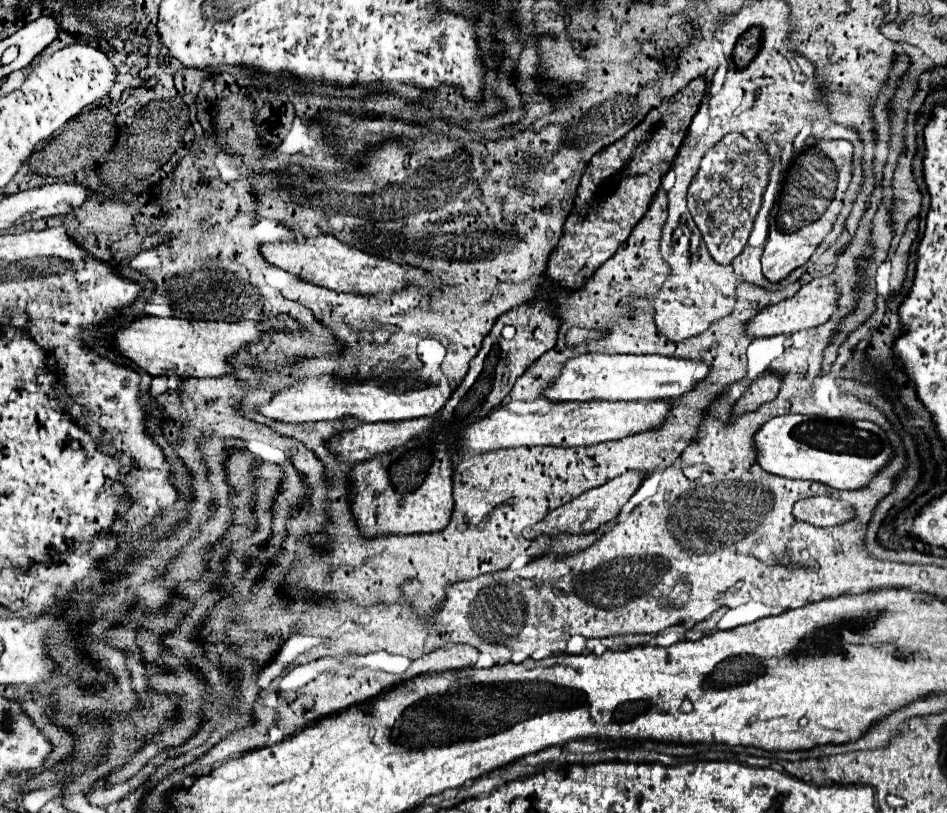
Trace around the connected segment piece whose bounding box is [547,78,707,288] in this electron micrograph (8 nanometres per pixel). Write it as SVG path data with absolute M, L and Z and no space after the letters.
M703 78L693 80L687 88L665 100L661 108L649 112L633 132L625 134L621 140L603 148L589 160L585 176L581 178L581 188L577 190L575 208L567 218L563 238L549 258L549 278L567 288L577 288L629 238L631 230L647 214L649 204L661 186L661 178L669 172L705 90L707 84Z

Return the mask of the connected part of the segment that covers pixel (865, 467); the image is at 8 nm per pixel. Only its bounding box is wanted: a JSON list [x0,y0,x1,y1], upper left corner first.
[753,414,891,490]

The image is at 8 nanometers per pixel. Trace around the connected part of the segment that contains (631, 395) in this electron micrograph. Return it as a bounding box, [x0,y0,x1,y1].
[545,354,709,400]

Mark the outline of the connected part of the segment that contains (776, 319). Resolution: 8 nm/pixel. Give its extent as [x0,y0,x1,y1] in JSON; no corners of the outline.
[745,276,837,338]

